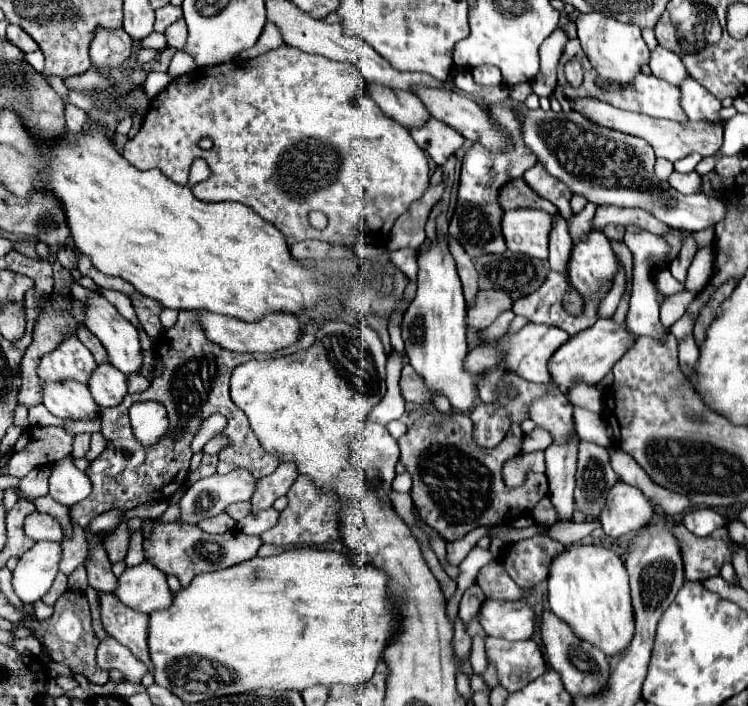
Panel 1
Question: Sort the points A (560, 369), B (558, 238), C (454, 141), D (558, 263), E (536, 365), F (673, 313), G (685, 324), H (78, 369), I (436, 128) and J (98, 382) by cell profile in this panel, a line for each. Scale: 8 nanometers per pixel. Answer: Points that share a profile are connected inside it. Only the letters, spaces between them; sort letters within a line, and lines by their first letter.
A
B D
C I
E
F
G
H
J

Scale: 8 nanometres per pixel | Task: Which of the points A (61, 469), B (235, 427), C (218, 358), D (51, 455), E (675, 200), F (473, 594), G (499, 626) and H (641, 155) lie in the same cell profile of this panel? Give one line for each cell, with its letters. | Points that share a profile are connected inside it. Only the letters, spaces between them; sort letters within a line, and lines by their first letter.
A
B C
D
E H
F
G

